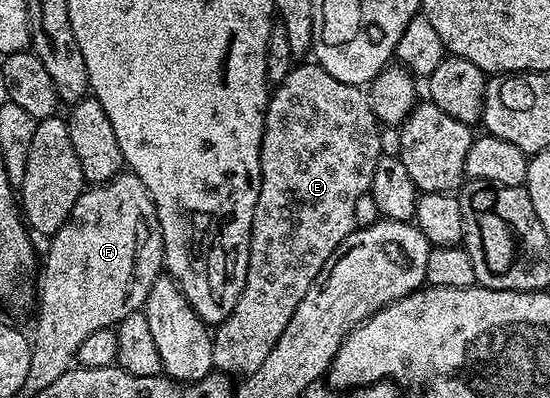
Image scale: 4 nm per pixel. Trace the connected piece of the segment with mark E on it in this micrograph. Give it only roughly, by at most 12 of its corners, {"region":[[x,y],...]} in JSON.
{"region":[[314,61],[267,100],[245,288],[213,367],[250,376],[357,229],[384,153]]}

